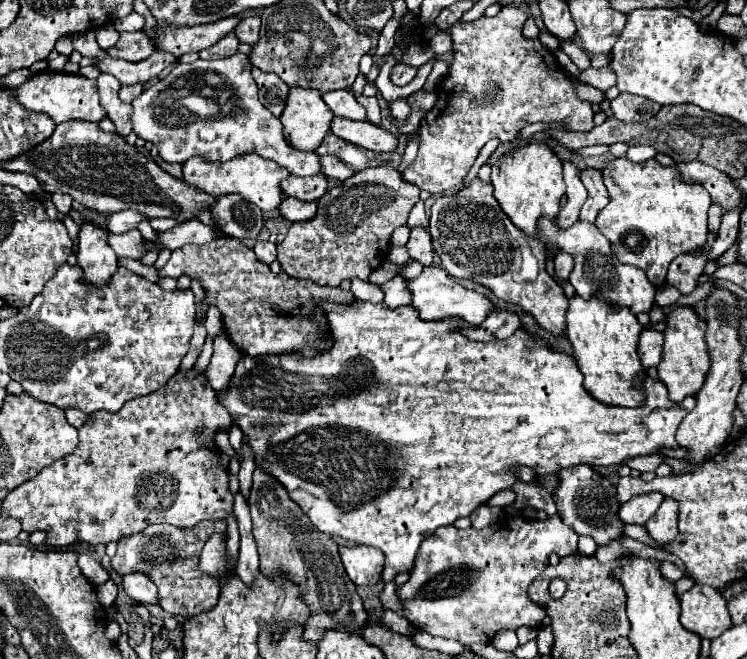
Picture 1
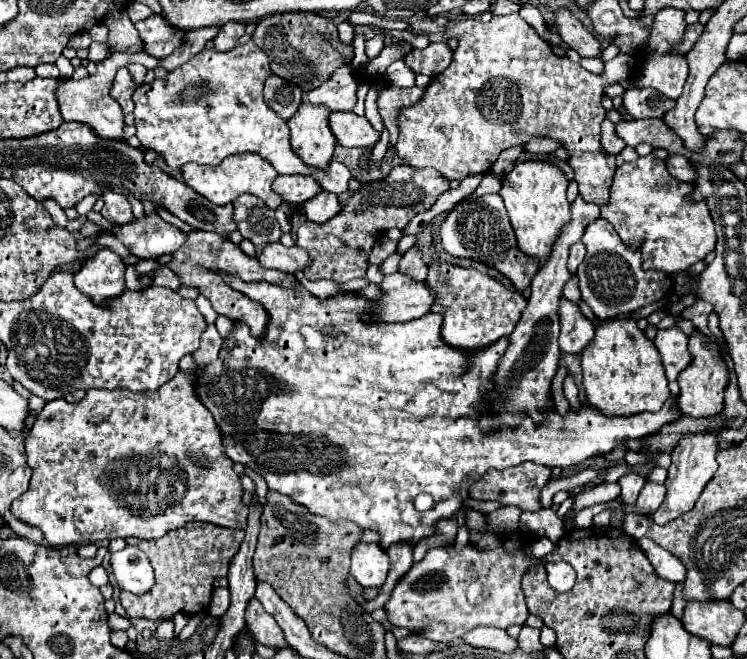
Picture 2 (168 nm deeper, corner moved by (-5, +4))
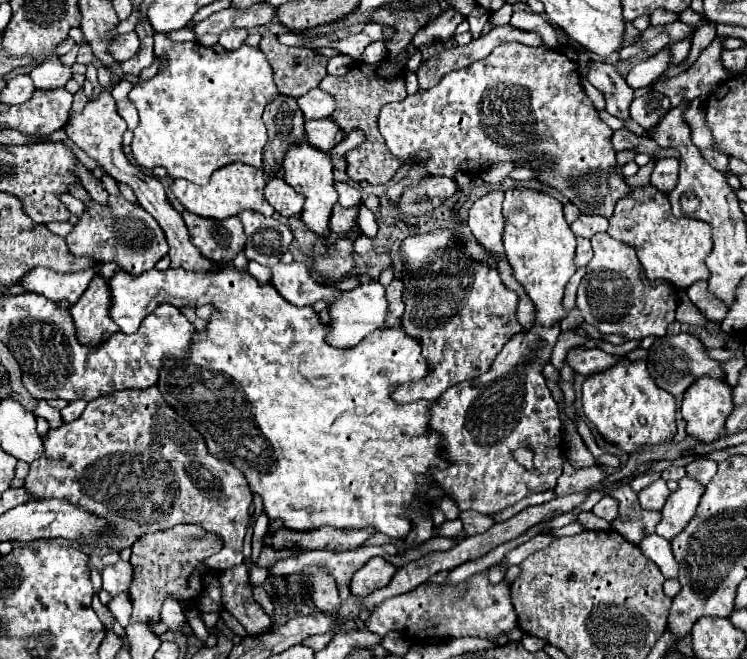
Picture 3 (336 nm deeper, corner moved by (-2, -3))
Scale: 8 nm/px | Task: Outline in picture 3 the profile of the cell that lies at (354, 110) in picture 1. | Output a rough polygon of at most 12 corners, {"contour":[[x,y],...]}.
{"contour":[[321,88],[299,100],[307,120],[329,118],[337,100]]}

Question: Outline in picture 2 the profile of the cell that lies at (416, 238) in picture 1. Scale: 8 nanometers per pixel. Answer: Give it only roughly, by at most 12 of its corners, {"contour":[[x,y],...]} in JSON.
{"contour":[[416,247],[402,257],[398,271],[422,283],[428,267]]}

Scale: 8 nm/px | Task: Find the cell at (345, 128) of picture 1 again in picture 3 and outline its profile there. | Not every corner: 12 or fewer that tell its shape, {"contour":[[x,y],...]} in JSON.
{"contour":[[331,118],[305,122],[305,138],[331,152],[345,138]]}

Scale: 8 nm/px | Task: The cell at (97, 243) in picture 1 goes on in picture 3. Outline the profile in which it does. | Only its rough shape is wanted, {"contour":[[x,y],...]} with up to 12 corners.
{"contour":[[95,274],[71,316],[85,344],[119,326],[109,316],[109,280]]}

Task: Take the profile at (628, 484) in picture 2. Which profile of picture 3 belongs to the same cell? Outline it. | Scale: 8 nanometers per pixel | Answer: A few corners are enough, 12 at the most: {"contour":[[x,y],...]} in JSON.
{"contour":[[643,532],[641,552],[665,578],[677,578],[669,542],[655,532]]}

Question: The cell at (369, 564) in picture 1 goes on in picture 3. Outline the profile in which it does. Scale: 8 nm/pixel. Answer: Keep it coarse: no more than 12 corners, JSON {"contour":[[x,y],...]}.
{"contour":[[385,558],[367,560],[353,574],[351,592],[365,596],[385,586],[397,568]]}

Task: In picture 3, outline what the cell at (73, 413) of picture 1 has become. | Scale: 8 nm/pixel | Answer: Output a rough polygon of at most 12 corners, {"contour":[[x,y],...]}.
{"contour":[[73,400],[61,410],[63,422],[79,418],[87,400]]}

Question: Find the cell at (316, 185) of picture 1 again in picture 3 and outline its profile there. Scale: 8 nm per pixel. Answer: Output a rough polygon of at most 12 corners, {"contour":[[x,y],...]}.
{"contour":[[283,178],[267,180],[265,198],[285,218],[301,214],[305,196]]}

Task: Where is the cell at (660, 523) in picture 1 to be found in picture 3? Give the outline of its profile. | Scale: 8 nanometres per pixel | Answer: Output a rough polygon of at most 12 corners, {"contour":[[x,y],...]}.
{"contour":[[689,474],[667,496],[655,532],[677,536],[695,516],[705,486]]}

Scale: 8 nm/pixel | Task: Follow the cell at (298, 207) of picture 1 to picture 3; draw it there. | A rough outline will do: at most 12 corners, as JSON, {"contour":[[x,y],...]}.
{"contour":[[333,206],[331,232],[347,234],[355,226],[357,206]]}

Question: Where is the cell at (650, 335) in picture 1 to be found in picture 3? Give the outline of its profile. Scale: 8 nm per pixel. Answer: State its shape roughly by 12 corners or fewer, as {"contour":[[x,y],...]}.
{"contour":[[691,334],[657,338],[647,368],[681,398],[699,376],[725,378]]}

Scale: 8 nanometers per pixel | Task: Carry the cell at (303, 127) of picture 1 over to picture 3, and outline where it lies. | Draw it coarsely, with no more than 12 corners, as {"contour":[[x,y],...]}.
{"contour":[[307,140],[283,158],[285,182],[307,200],[303,222],[329,234],[333,162]]}

